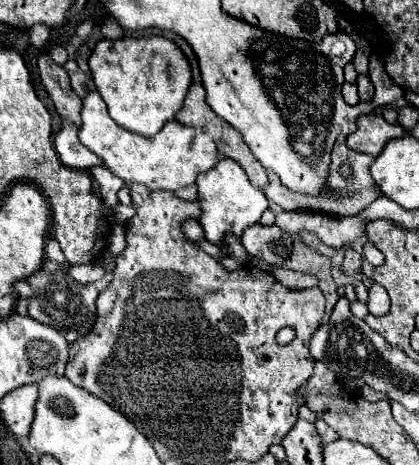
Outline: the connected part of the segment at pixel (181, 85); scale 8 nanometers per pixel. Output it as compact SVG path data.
M160 35L122 37L122 39L114 39L114 41L102 39L94 45L94 49L88 57L88 67L90 67L90 73L92 73L92 79L96 83L98 93L102 95L102 99L108 105L110 117L118 125L122 125L124 129L138 133L138 135L144 135L144 137L156 135L164 127L164 123L170 121L178 113L178 109L180 109L180 105L188 93L190 81L192 81L188 59L180 51L180 47L174 41L160 37Z

